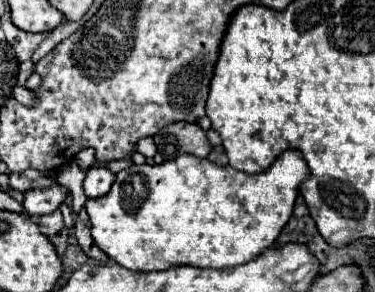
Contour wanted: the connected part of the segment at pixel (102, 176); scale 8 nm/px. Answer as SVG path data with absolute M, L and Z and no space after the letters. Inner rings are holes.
M93 166L87 176L85 176L85 194L87 198L97 198L103 196L111 190L111 184L115 180L115 174L111 174L111 170L107 166Z

